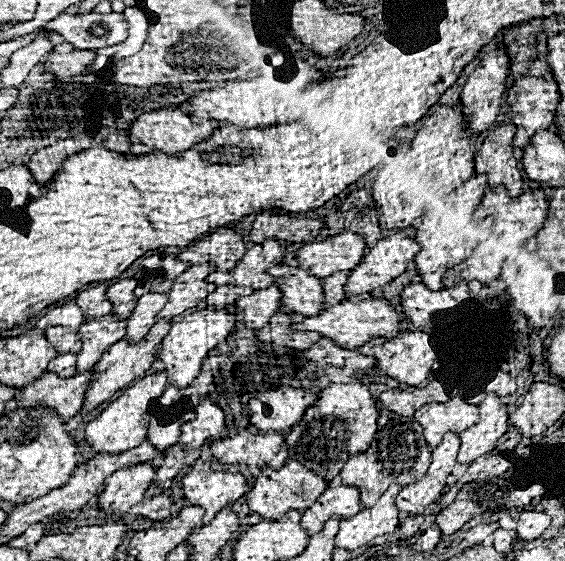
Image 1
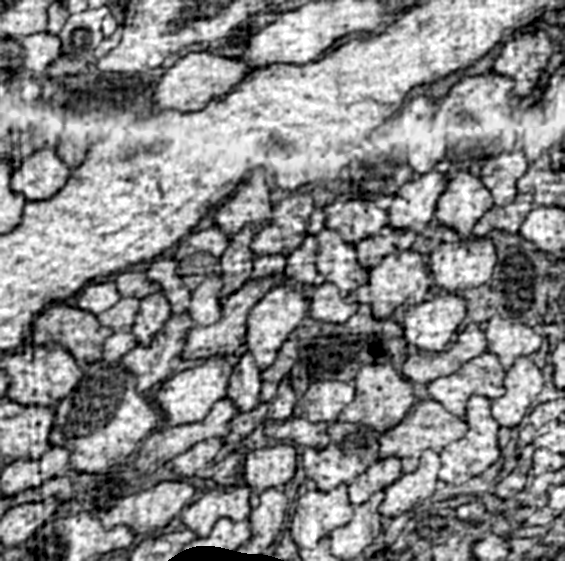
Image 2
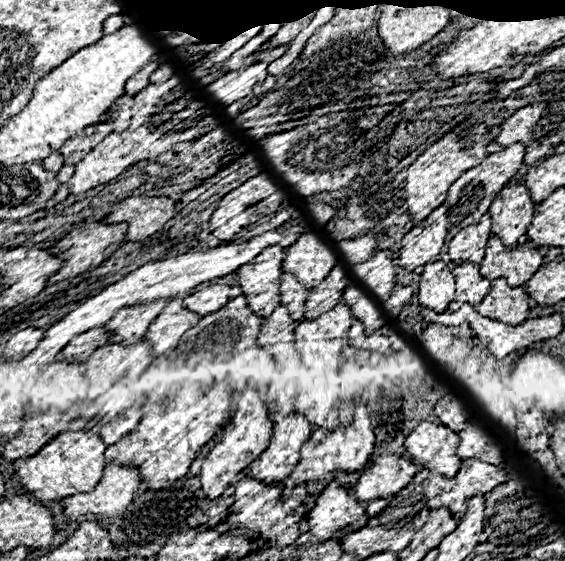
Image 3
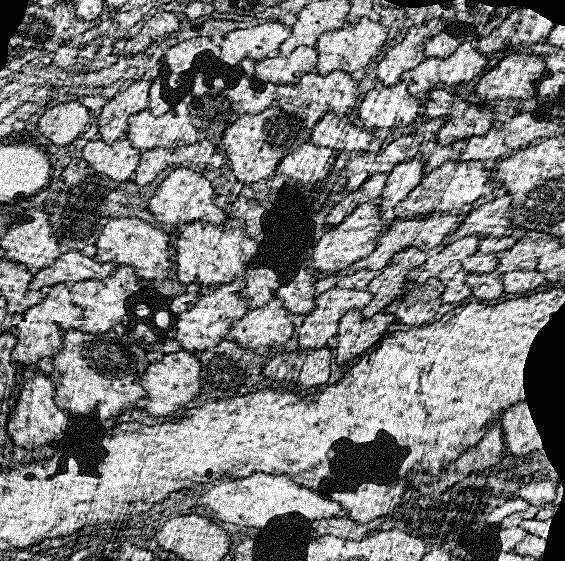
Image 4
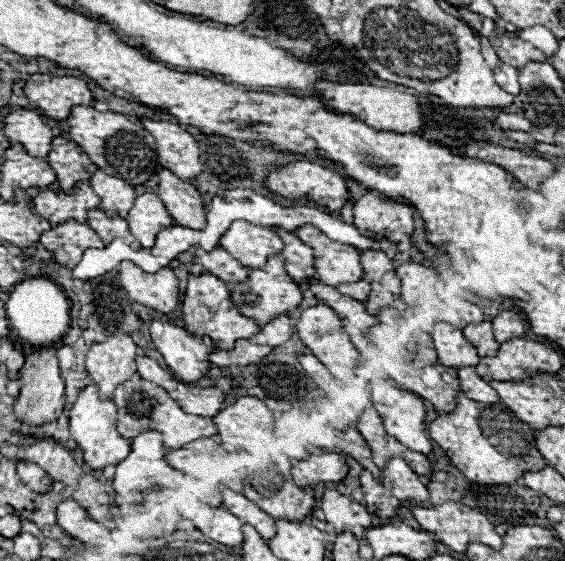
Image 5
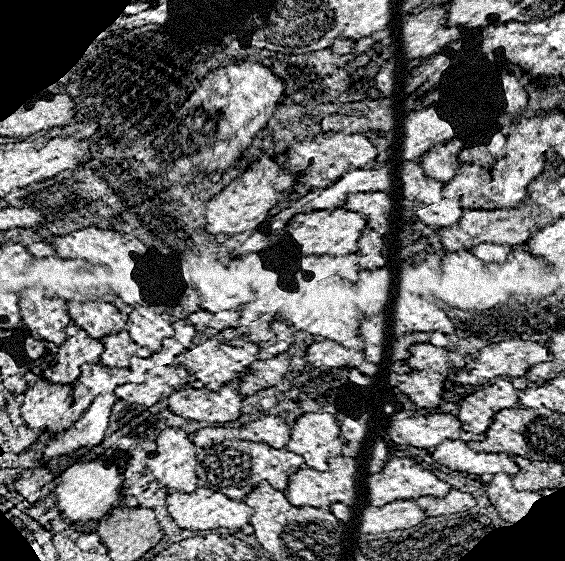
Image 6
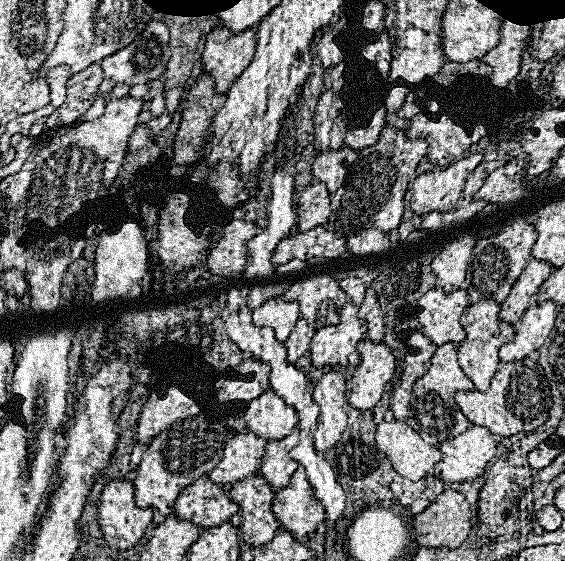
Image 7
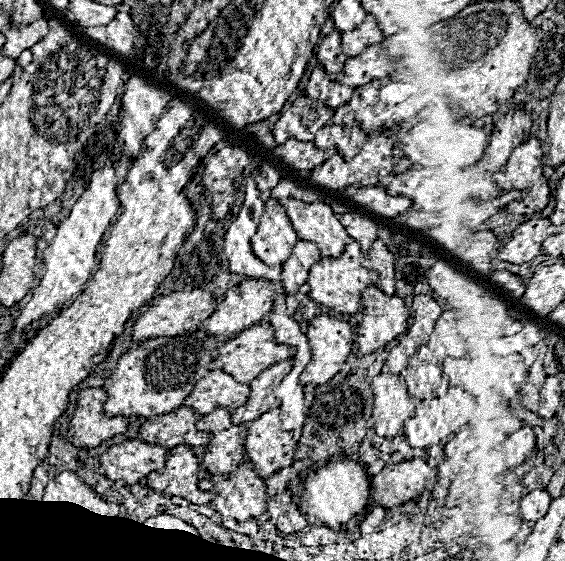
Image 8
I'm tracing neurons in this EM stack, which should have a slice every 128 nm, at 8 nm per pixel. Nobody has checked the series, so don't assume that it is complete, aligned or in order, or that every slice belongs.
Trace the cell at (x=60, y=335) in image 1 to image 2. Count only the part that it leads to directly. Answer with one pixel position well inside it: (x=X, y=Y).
(x=122, y=318)

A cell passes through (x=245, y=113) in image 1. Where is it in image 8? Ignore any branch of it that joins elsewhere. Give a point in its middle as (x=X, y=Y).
(x=69, y=256)

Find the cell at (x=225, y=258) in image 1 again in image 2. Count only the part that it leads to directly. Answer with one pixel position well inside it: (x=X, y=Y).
(x=253, y=204)

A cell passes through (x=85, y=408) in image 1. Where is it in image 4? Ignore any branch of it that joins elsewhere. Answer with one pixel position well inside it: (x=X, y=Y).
(x=428, y=232)

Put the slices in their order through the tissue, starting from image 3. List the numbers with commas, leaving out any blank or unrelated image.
3, 6, 7, 5, 8, 2, 4, 1

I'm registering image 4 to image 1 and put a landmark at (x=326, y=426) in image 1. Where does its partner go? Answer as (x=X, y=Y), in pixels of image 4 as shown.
(x=277, y=141)

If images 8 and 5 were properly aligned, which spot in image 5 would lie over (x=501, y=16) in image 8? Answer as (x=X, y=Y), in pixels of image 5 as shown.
(x=535, y=464)

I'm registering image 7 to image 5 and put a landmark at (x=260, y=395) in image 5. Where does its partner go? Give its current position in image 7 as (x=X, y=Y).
(x=418, y=293)

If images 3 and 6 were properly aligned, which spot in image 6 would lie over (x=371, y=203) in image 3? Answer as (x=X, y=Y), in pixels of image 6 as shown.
(x=162, y=235)

